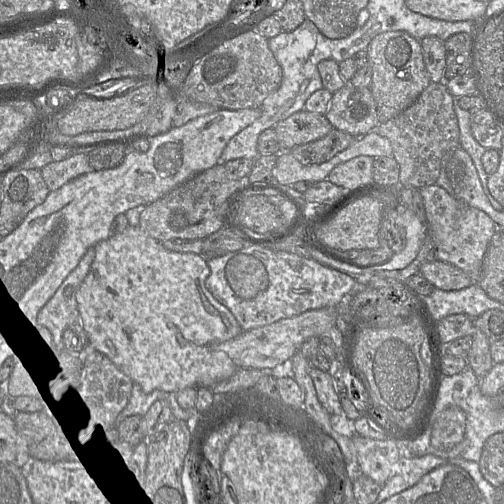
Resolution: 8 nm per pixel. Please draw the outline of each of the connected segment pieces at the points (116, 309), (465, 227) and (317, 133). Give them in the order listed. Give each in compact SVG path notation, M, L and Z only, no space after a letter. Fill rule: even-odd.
M129 226L124 231L113 233L108 239L94 246L95 257L90 270L76 292L77 309L87 334L88 344L107 356L115 366L138 384L146 394L154 390L177 392L184 388L213 387L217 383L230 378L238 369L232 359L218 345L238 337L243 329L232 312L221 304L206 287L206 279L210 274L207 258L193 253L179 253L167 250L162 242L149 236L140 226Z
M436 184L418 190L424 204L427 229L434 244L435 259L460 268L473 283L478 283L485 253L498 231L497 224L485 212L459 203Z
M305 109L278 122L274 127L283 150L307 144L326 136L334 127L324 115Z

